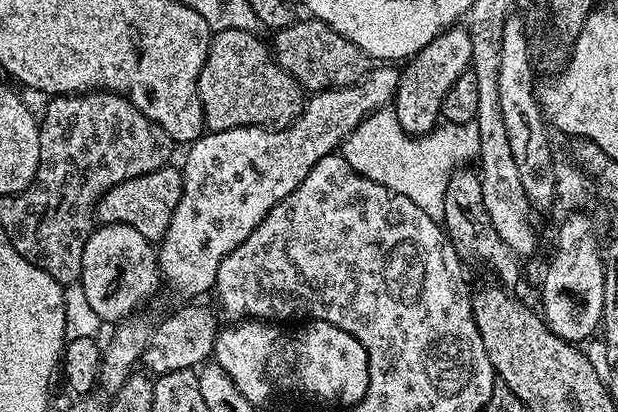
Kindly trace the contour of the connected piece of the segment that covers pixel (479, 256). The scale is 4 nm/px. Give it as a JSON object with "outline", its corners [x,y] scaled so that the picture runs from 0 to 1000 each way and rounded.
{"outline":[[[746,410],[731,427],[723,449],[723,473],[718,481],[718,527],[715,549],[725,580],[735,595],[746,631],[765,629],[770,638],[785,638],[807,684],[830,692],[841,677],[841,648],[837,619],[828,612],[806,575],[806,556],[799,556],[799,536],[793,536],[793,517],[786,517],[786,488],[780,488],[780,449],[777,427],[769,413]]]}

